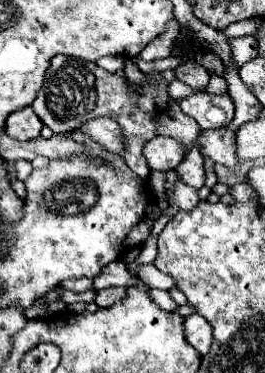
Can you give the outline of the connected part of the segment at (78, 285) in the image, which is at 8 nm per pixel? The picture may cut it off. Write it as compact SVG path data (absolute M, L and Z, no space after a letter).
M73 278L69 282L61 282L63 290L71 290L71 292L85 292L93 288L93 280L91 278Z

